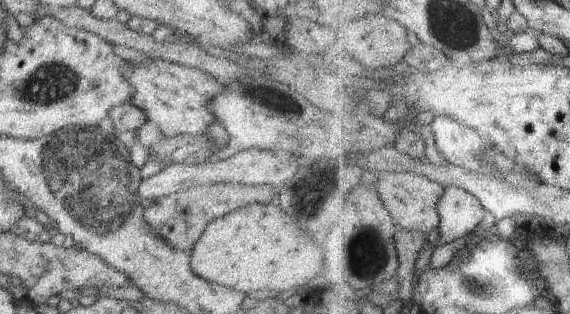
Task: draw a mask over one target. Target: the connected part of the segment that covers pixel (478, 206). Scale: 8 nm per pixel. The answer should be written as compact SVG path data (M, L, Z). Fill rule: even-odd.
M448 186L445 197L441 199L442 216L441 239L439 244L452 243L460 237L466 237L476 231L476 227L484 221L487 207L478 196L458 186Z

